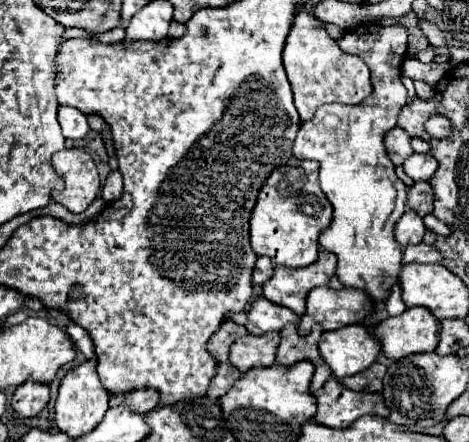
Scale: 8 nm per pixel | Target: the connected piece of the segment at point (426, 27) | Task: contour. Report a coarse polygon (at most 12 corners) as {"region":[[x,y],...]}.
{"region":[[423,18],[417,20],[425,38],[441,48],[447,46],[445,34]]}

